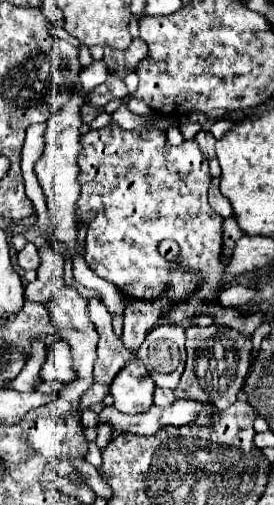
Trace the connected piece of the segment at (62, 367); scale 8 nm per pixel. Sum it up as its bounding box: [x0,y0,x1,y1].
[42,339,76,385]

